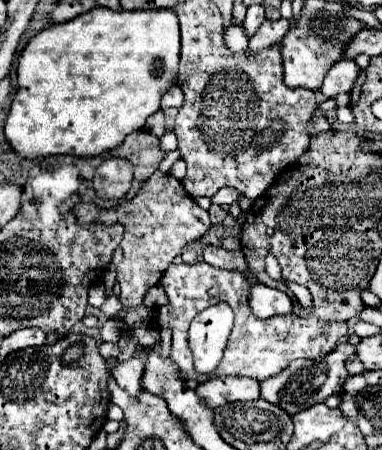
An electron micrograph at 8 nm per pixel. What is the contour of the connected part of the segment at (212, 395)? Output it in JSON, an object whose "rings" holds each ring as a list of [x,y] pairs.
{"rings":[[[216,377],[206,383],[200,383],[194,391],[206,403],[206,407],[214,409],[224,403],[258,399],[260,381],[250,377]]]}

